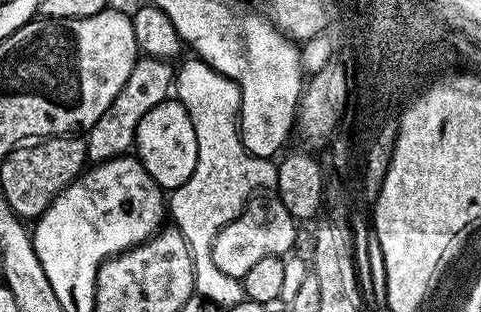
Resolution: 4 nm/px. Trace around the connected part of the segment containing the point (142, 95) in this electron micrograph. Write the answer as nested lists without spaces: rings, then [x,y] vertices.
[[[138,56],[135,67],[131,67],[131,75],[127,75],[127,83],[123,83],[119,95],[111,99],[111,107],[107,107],[107,111],[103,111],[103,115],[99,115],[96,123],[84,134],[89,161],[96,163],[126,156],[136,146],[137,128],[143,115],[147,115],[151,107],[170,100],[174,85],[175,69],[168,60]]]

